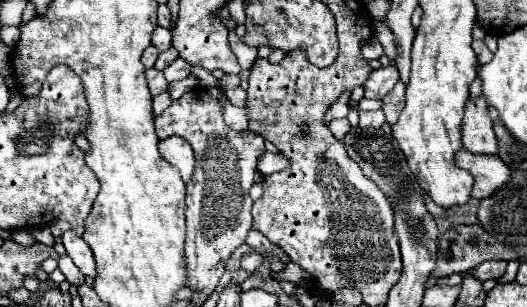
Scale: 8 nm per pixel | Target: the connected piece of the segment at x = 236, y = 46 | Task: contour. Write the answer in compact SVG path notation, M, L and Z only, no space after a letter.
M233 30L229 32L229 44L231 44L231 50L233 50L233 54L237 56L241 68L249 70L249 68L253 66L253 62L257 60L257 50L251 48L251 46L245 46L245 44L241 42L241 38L239 38Z

